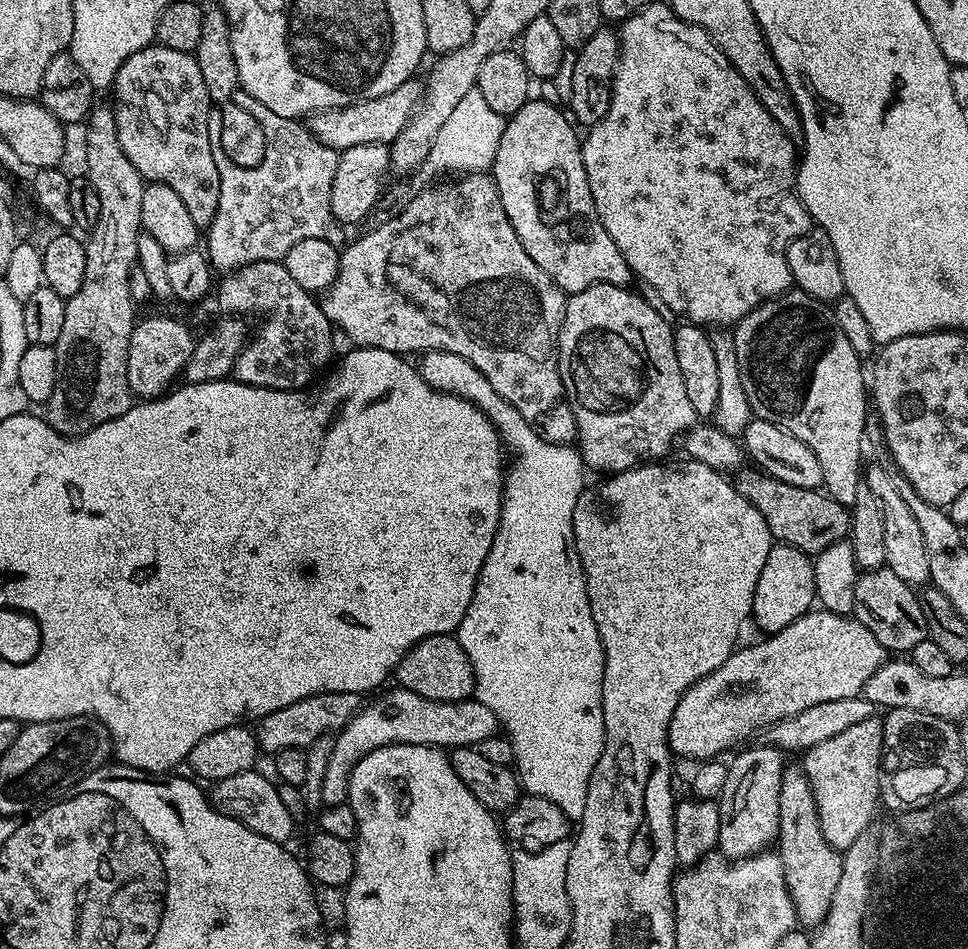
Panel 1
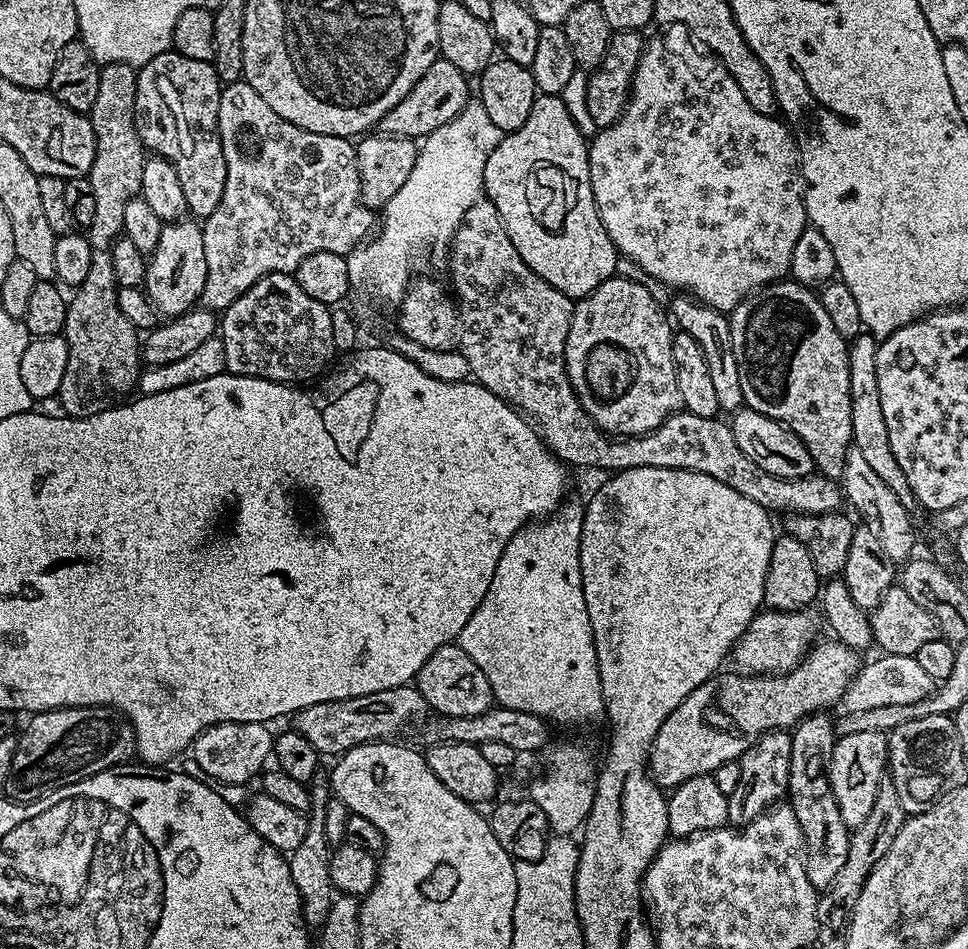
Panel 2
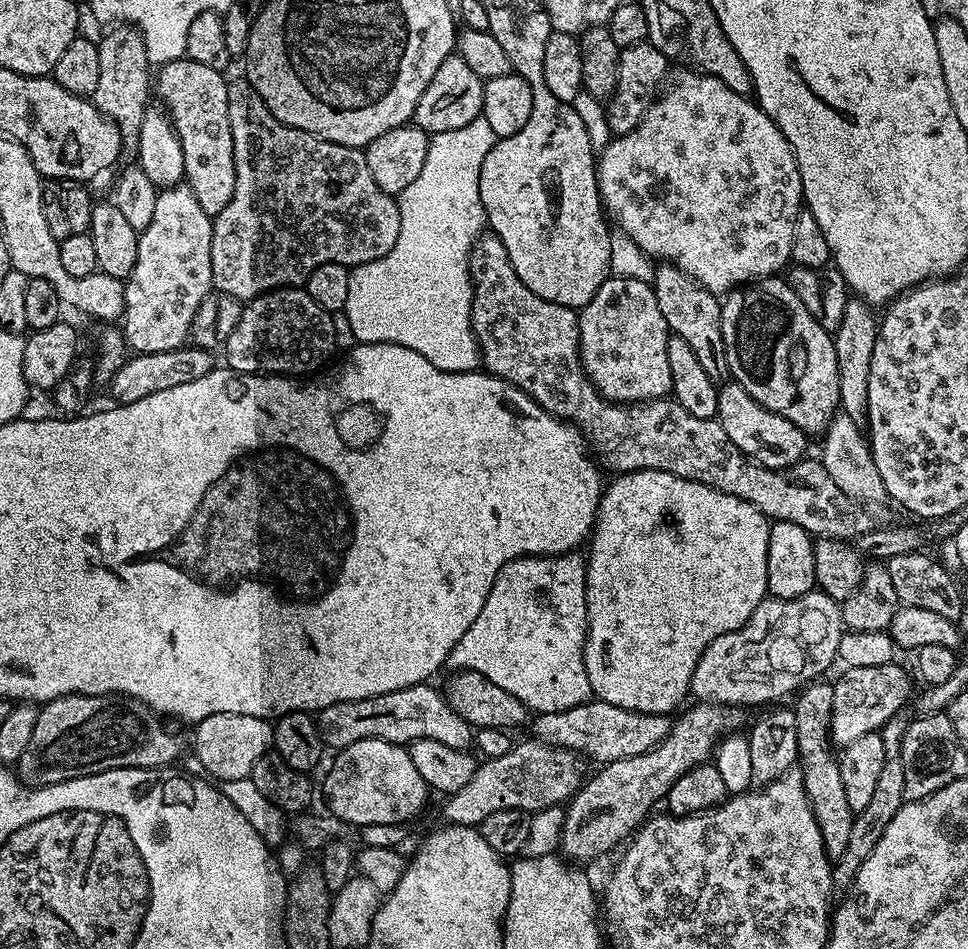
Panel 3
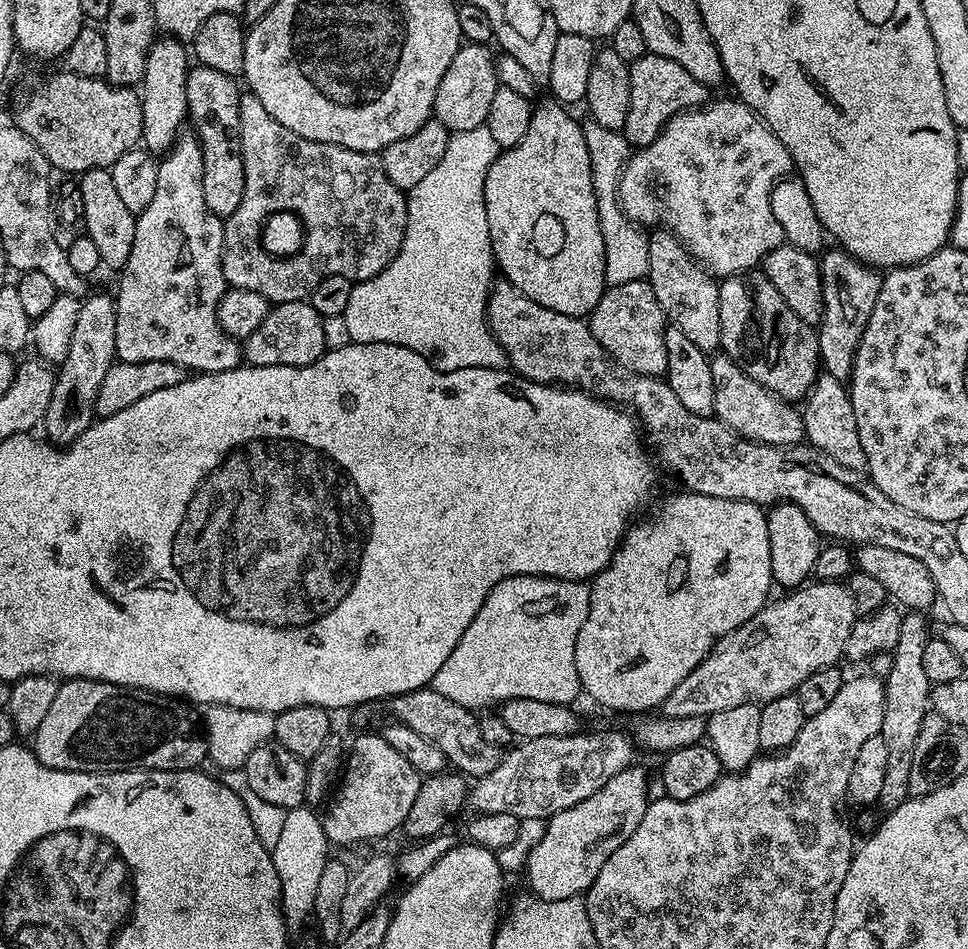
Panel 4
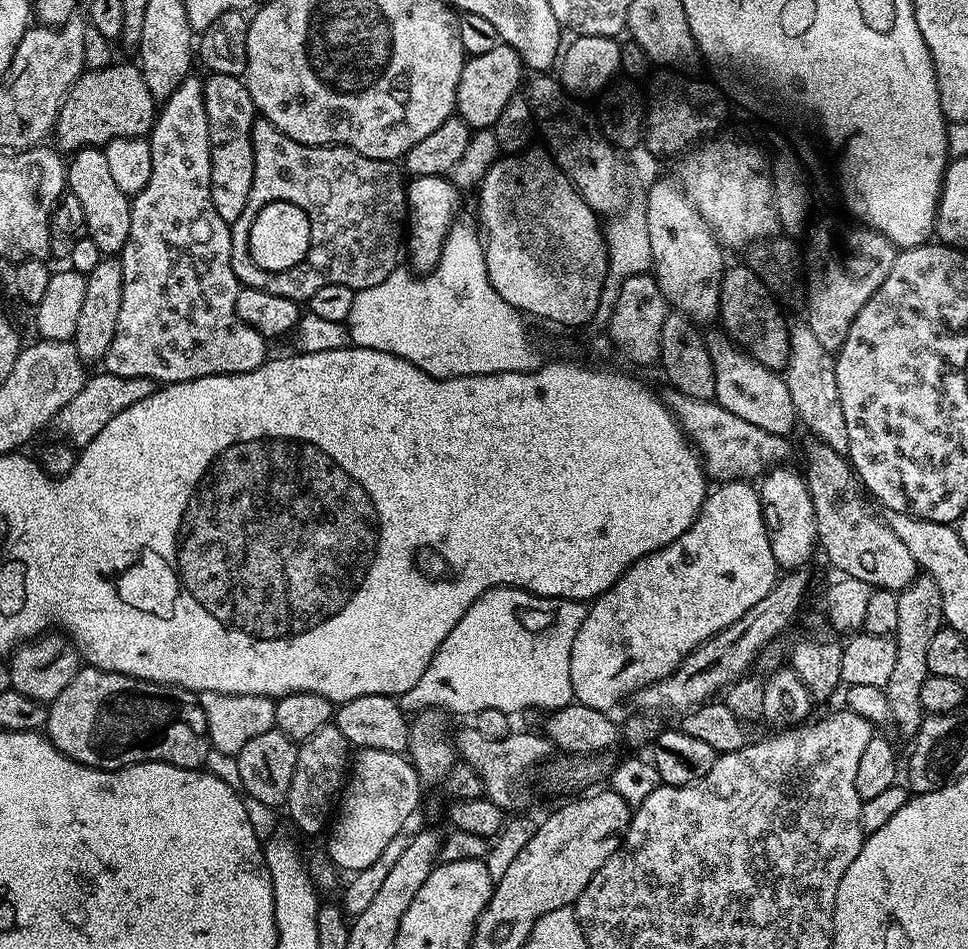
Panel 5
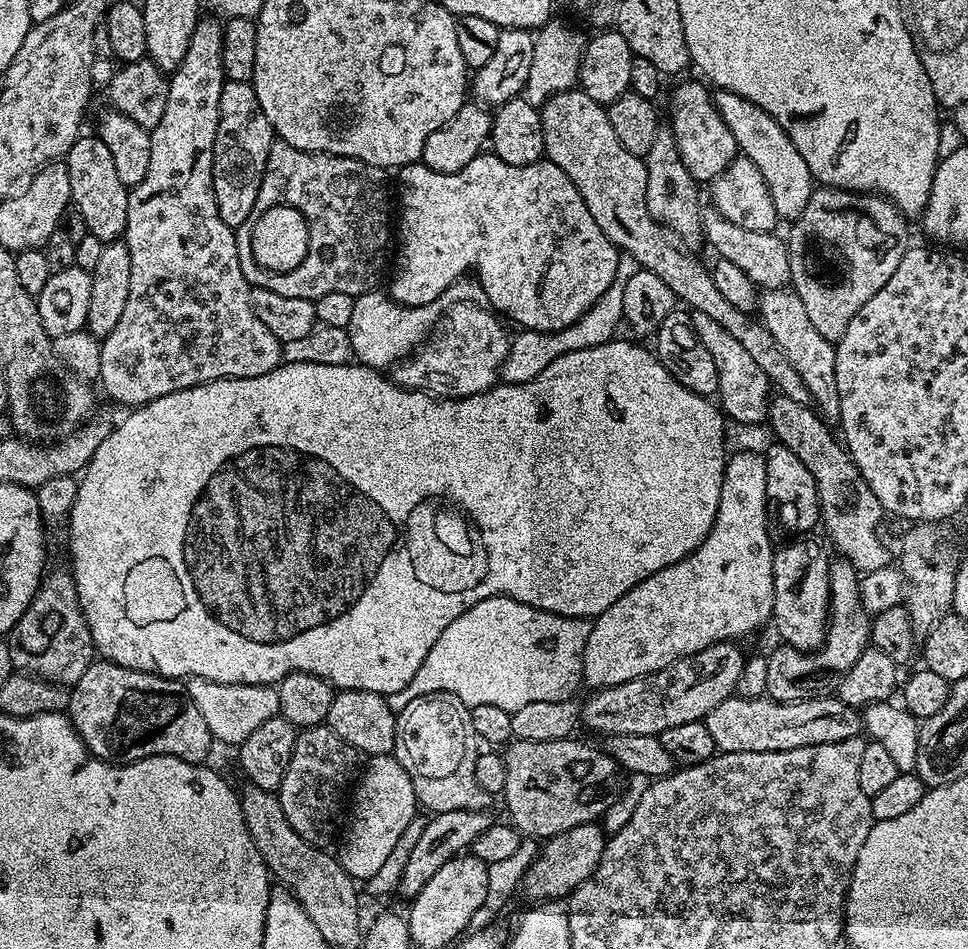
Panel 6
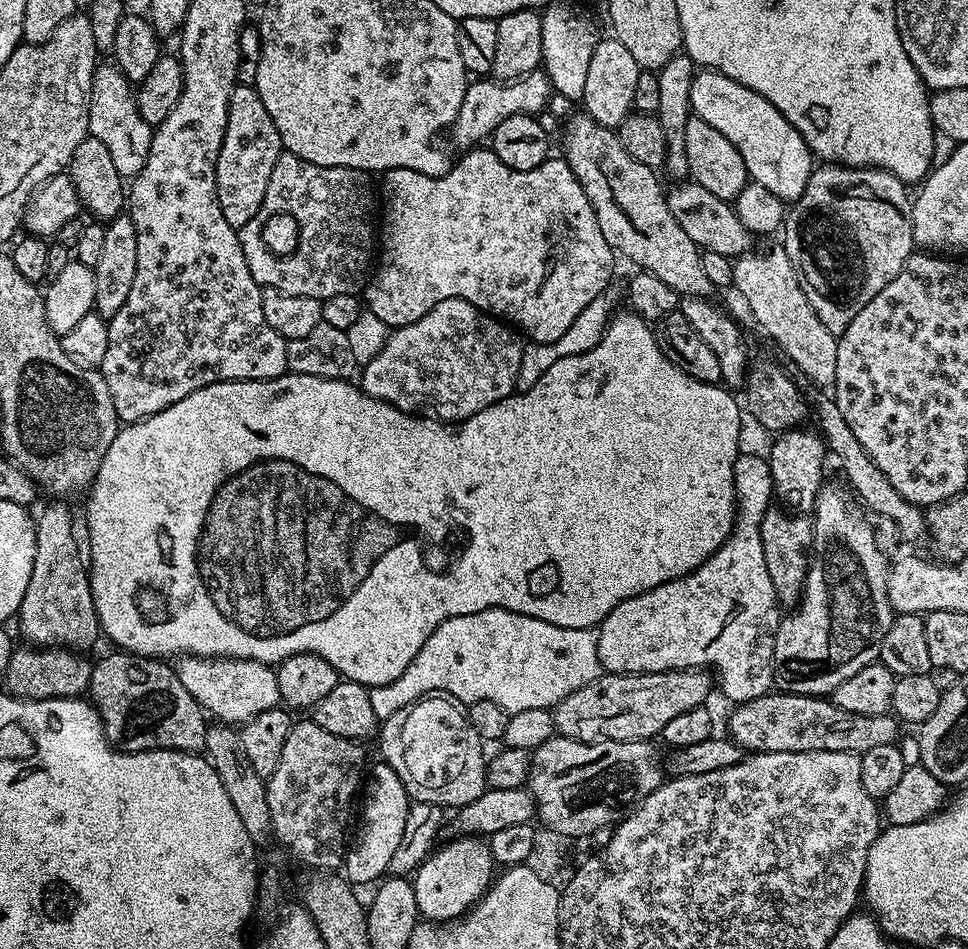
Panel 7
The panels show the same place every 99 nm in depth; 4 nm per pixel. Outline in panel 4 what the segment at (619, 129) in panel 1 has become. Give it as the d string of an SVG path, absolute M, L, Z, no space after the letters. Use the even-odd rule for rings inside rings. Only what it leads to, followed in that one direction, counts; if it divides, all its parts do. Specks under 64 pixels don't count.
M739 98L731 99L713 99L701 107L689 108L679 112L676 116L671 116L667 126L660 131L658 138L654 138L654 142L650 142L650 146L635 149L631 153L619 183L620 205L632 224L639 226L652 224L648 226L659 226L661 229L674 233L683 242L684 249L688 251L689 256L693 260L700 261L717 278L738 276L742 272L753 271L757 266L763 265L766 254L770 254L770 250L774 250L778 245L785 243L782 226L778 226L778 218L774 218L774 210L770 210L770 194L776 183L785 179L794 168L786 146L782 146L782 142L778 142L778 138L772 133L767 122L743 100Z

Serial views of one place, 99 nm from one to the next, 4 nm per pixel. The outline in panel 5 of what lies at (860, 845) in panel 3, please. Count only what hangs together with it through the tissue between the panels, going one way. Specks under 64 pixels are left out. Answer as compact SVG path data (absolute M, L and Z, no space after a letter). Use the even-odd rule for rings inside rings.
M917 578L910 587L898 595L898 626L894 633L896 641L896 657L894 671L890 673L890 682L886 682L883 692L889 702L891 723L900 727L900 732L908 738L914 738L926 719L922 706L922 682L928 677L926 666L926 649L934 634L945 627L944 611L942 610L942 594L933 580Z

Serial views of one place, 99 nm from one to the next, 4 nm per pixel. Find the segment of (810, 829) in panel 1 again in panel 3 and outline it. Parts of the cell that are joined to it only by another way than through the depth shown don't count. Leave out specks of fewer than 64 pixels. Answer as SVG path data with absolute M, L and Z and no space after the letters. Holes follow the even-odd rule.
M817 678L813 680L811 684L805 684L799 692L795 693L794 701L796 700L796 704L793 703L791 709L794 714L794 726L798 729L798 764L804 773L804 793L810 802L810 810L814 810L814 818L818 822L819 829L822 830L824 849L827 850L829 859L837 860L845 853L846 845L850 842L850 831L853 826L852 818L854 813L850 810L850 801L846 799L846 786L842 786L842 770L840 769L840 762L837 753L834 751L834 745L832 742L832 715L834 714L834 690L836 689L836 685L832 682L827 684L826 681L827 679Z

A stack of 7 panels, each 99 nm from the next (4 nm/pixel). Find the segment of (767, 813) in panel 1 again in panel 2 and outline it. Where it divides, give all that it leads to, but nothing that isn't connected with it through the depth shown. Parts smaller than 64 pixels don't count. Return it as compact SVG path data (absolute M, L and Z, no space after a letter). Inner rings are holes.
M775 728L764 732L740 755L739 765L741 774L734 792L728 794L728 824L743 826L750 823L756 816L760 816L773 804L783 801L788 791L788 775L790 774L790 742L791 731Z

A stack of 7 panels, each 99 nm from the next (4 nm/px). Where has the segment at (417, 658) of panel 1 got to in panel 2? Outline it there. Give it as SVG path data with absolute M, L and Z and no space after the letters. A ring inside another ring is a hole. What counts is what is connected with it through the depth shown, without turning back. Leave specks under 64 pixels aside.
M456 642L434 650L434 654L426 658L418 670L414 687L420 691L429 709L433 713L437 712L435 715L440 718L474 718L474 714L482 714L494 704L492 687L486 674L478 670L478 662L474 662L474 658L470 658L470 654L466 654L466 650L462 650Z

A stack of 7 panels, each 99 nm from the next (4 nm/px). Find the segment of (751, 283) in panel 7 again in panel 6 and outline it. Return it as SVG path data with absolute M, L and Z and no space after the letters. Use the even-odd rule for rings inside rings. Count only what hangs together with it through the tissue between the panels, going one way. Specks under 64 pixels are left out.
M787 287L761 291L758 296L758 316L766 330L774 334L778 346L782 346L782 354L790 358L794 370L802 374L802 382L806 382L806 390L810 390L810 398L817 413L825 421L839 421L838 378L834 378L836 346L833 341L822 338L822 334L818 334L818 329L810 323L806 306L802 306L802 298L798 298L796 291Z

